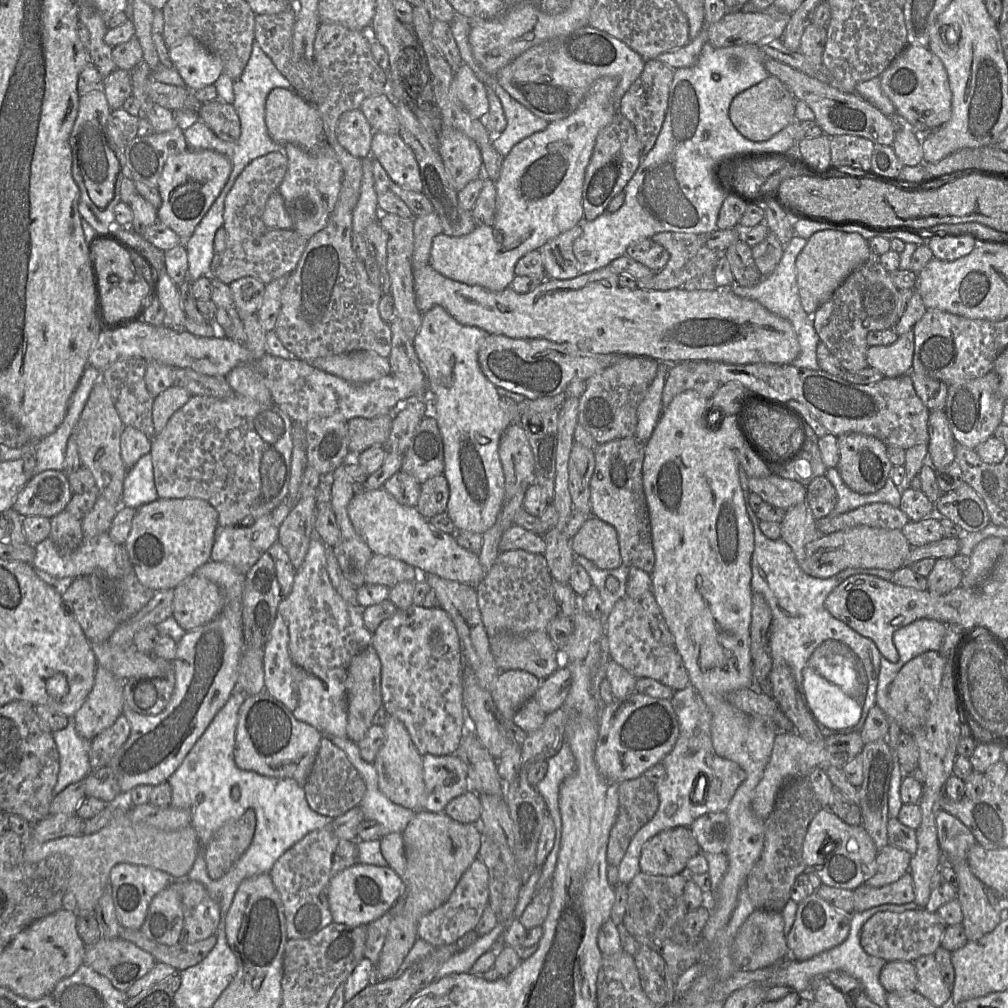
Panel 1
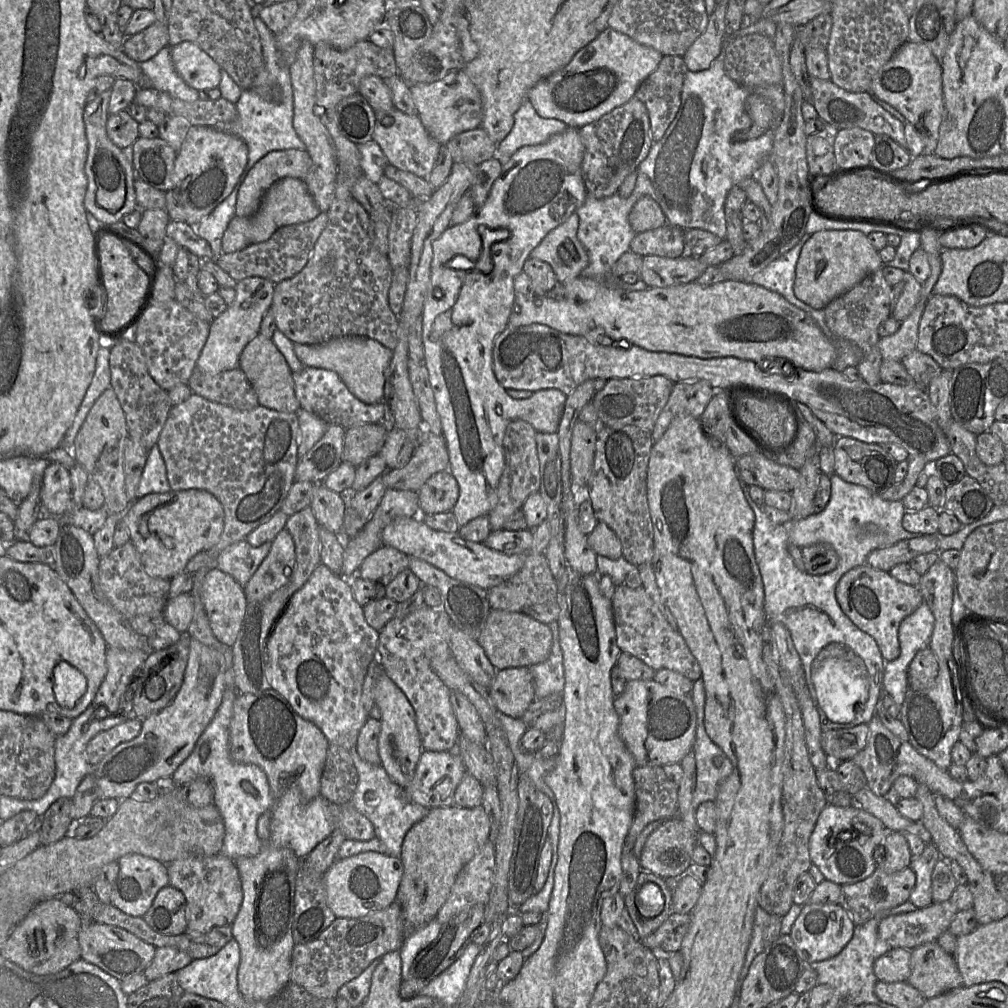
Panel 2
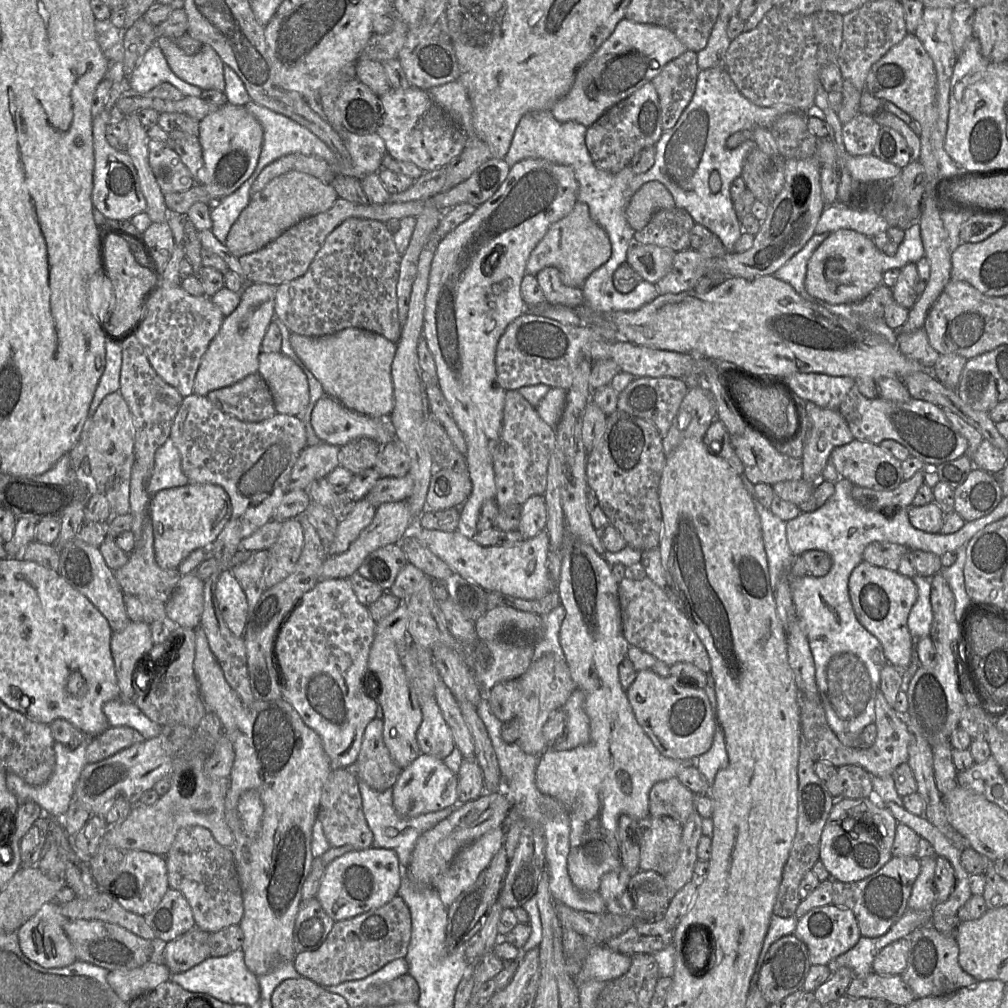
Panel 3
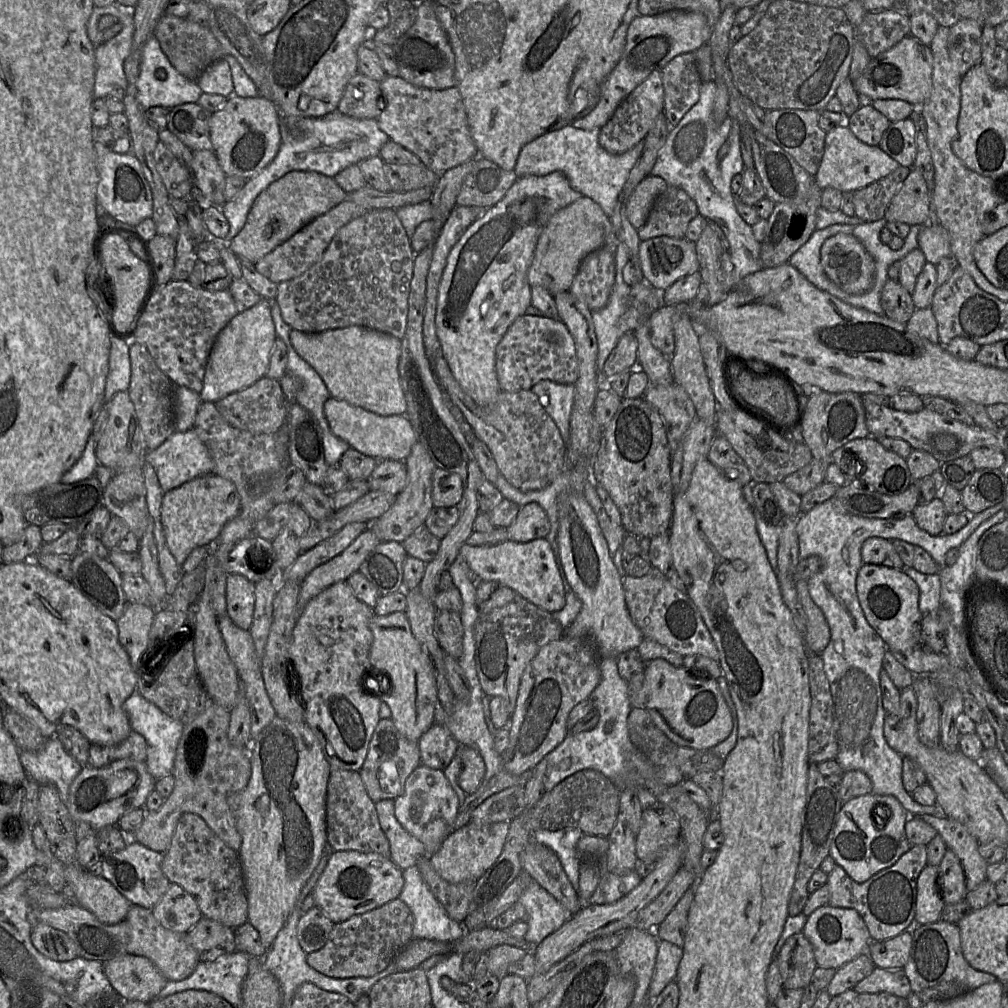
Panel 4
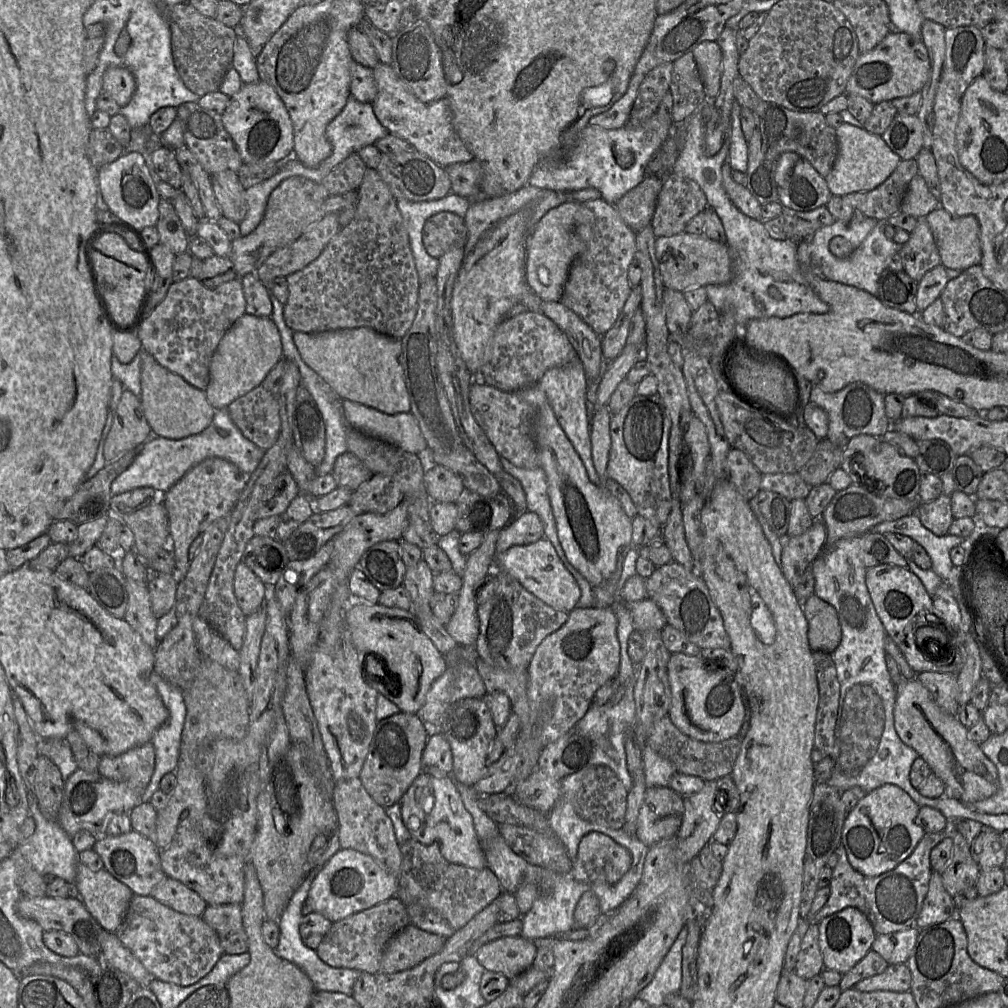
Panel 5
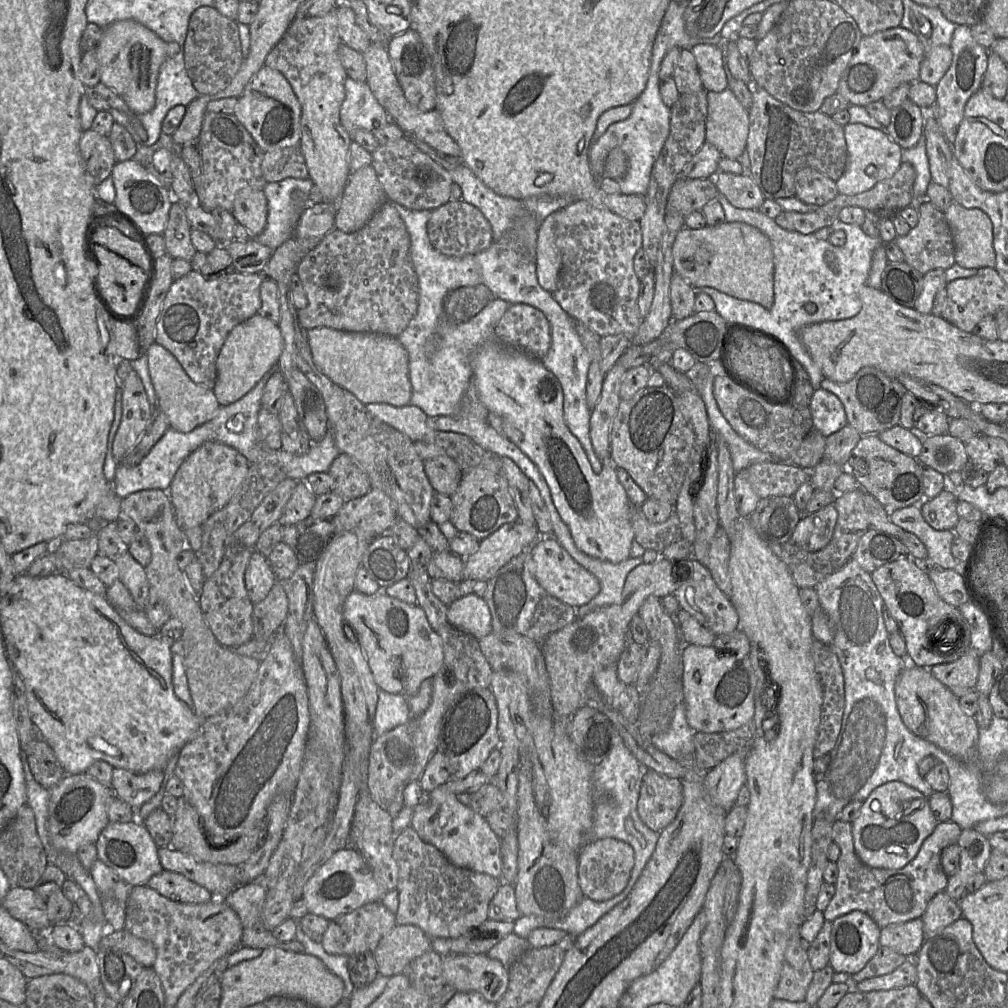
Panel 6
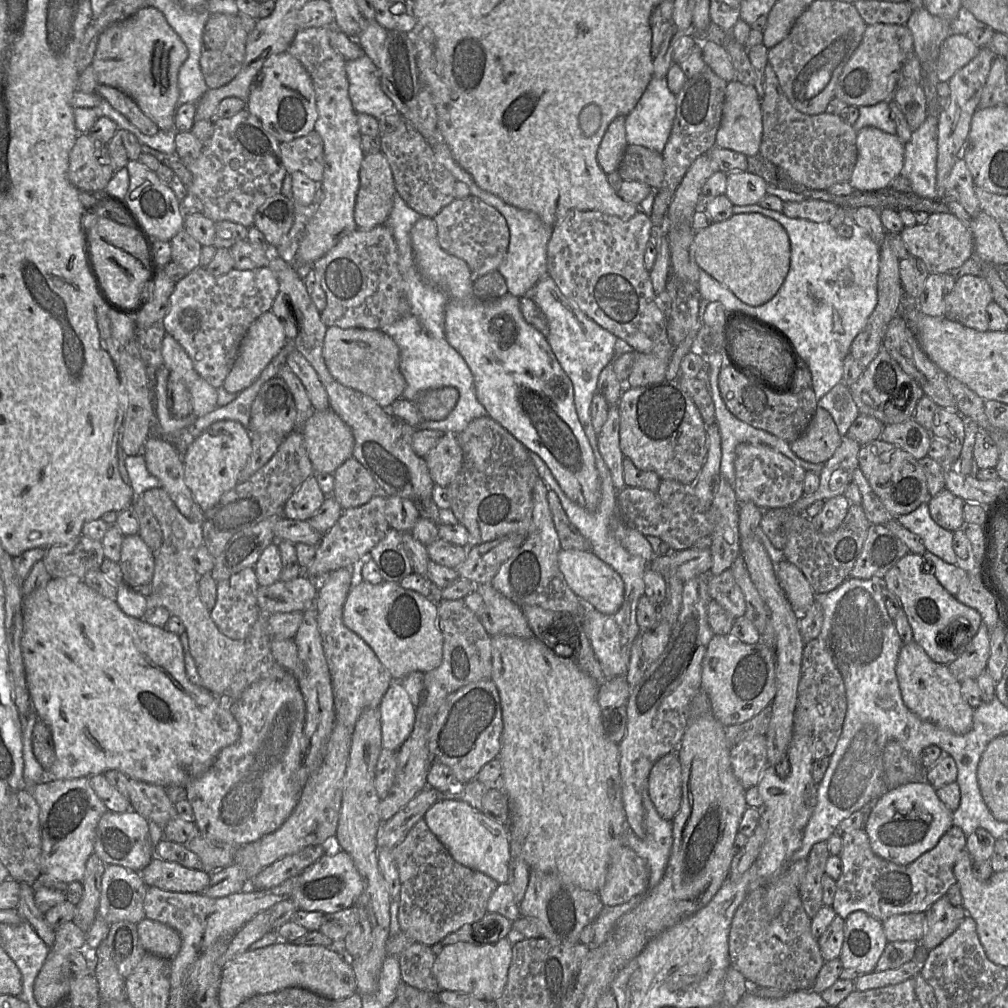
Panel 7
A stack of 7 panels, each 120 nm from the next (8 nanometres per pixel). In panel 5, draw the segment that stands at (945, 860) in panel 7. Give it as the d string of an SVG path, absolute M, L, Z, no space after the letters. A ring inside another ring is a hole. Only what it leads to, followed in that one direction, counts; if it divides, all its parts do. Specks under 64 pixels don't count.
M947 832L925 834L908 858L893 870L875 877L868 877L857 872L849 863L844 846L840 844L835 850L838 861L833 868L829 885L830 897L823 908L812 919L808 919L810 925L818 925L824 918L847 907L855 907L867 917L877 935L915 927L933 873L930 853L946 837Z

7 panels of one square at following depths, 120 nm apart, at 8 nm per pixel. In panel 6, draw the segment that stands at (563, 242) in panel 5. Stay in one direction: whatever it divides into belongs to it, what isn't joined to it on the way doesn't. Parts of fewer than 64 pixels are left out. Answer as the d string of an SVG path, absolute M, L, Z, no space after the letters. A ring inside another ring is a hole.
M550 214L539 223L534 260L539 285L554 293L562 264L561 253L556 244L555 214Z

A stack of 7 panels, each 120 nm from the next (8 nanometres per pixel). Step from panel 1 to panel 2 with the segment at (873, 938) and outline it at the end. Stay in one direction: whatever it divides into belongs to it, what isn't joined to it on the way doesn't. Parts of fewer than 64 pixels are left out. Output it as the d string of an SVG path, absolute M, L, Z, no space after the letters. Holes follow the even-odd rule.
M950 900L913 912L891 915L878 925L878 936L892 948L914 948L937 941L949 929L958 909Z

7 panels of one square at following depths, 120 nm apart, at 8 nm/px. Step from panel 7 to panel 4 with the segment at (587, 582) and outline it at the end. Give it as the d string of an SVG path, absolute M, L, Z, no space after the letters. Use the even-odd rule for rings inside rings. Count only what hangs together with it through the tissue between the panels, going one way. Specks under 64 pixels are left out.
M546 538L525 543L507 540L494 546L464 544L459 557L464 559L472 575L479 581L493 581L506 586L543 610L557 612L566 604L564 584Z

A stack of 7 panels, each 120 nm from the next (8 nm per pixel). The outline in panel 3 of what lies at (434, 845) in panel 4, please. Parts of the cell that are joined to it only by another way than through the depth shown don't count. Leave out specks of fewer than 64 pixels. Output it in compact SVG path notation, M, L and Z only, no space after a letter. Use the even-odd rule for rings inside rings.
M420 754L398 778L393 790L393 806L402 817L413 819L421 815L437 812L458 805L458 776L443 760Z

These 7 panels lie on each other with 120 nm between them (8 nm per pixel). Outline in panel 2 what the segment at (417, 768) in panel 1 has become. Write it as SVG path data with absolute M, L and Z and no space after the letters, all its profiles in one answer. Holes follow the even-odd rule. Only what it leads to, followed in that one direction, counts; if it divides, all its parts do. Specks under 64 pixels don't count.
M385 673L384 676L385 679L375 679L374 686L375 704L381 713L381 731L378 739L380 766L393 782L404 789L414 777L423 748L413 707L396 684Z

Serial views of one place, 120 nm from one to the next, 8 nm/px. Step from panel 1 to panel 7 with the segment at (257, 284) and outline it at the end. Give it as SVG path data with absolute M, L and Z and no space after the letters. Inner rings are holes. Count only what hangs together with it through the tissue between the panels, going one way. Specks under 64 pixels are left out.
M271 311L263 313L250 325L241 340L236 359L222 385L223 388L229 393L240 393L247 389L288 341L284 326L278 317Z

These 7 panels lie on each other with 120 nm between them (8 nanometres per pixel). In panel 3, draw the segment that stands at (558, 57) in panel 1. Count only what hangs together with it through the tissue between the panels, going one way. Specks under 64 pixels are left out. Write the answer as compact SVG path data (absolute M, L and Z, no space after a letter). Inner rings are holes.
M624 18L595 53L578 68L569 92L556 101L549 112L559 122L578 123L588 128L610 108L651 82L669 61L686 51L686 46L671 30Z

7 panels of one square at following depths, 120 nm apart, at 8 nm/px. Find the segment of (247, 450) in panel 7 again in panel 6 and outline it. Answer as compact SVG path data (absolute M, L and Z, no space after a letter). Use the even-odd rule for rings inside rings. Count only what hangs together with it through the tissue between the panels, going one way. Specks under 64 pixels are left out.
M209 441L193 451L178 469L168 489L168 495L179 526L185 531L188 528L201 526L215 511L224 507L235 495L249 470L250 463L235 448L223 443Z

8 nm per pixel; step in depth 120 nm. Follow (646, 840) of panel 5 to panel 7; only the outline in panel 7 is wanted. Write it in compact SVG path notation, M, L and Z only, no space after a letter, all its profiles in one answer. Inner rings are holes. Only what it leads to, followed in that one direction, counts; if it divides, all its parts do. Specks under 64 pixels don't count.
M675 751L660 758L648 778L648 795L659 816L672 820L682 800L681 765Z

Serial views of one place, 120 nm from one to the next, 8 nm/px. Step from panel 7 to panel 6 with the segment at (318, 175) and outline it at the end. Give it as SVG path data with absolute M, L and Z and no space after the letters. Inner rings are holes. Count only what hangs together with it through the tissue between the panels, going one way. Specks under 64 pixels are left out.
M298 145L264 152L261 171L267 182L276 182L287 177L309 177L304 156Z

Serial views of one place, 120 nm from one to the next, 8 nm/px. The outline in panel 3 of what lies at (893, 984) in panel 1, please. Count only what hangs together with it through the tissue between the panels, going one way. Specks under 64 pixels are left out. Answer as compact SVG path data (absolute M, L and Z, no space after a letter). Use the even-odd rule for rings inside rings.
M901 938L884 947L875 956L872 970L884 976L900 975L906 968L909 952L908 938Z

